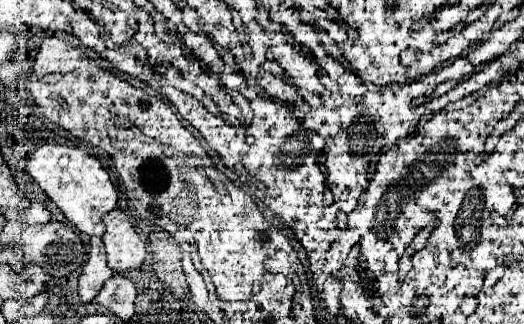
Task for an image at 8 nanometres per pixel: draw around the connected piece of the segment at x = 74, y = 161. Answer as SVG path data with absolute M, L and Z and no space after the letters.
M44 143L30 155L26 171L80 233L98 237L104 235L102 217L116 207L118 195L106 169L100 165L98 159L72 145Z

